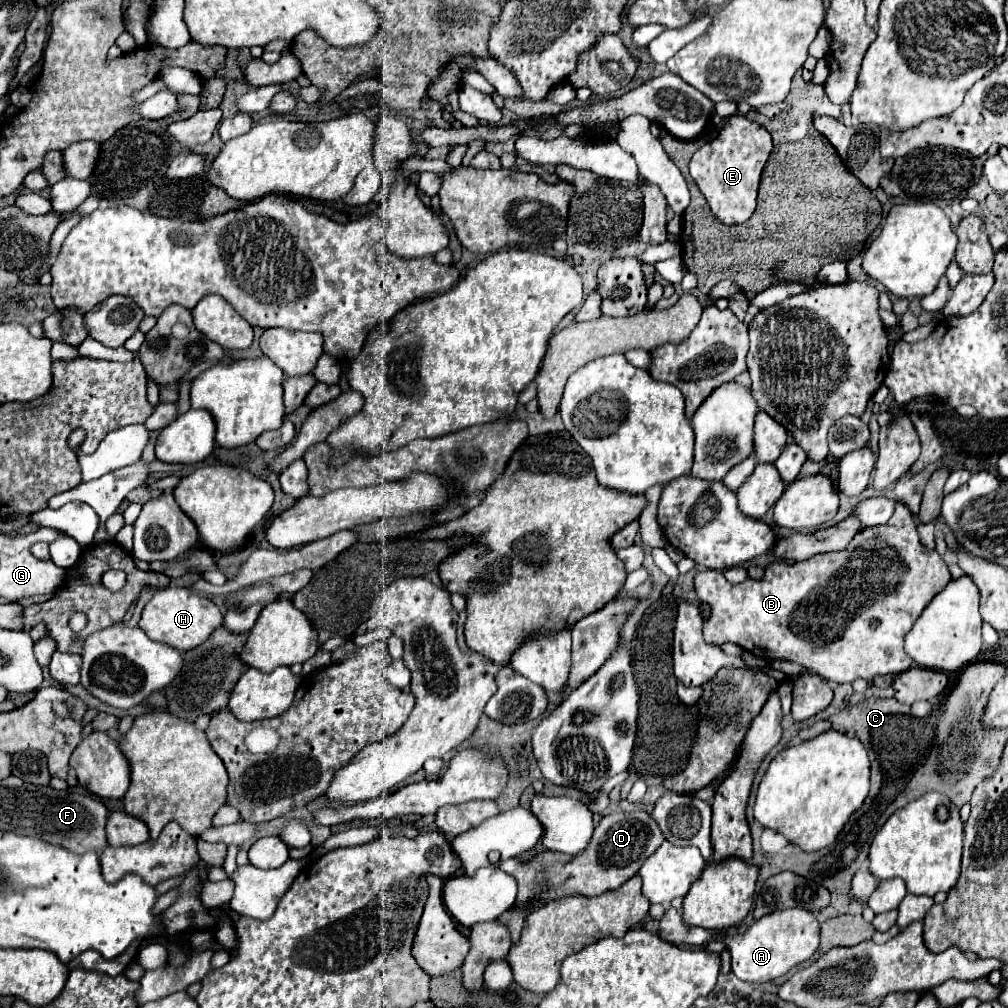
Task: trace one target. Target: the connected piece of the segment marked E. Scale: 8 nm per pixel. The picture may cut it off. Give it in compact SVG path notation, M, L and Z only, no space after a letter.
M730 116L724 122L718 136L714 140L710 140L708 144L704 144L692 156L692 160L690 160L690 176L694 178L696 186L704 194L704 198L708 200L708 206L710 206L712 214L722 224L742 224L754 214L754 210L756 210L756 192L758 192L758 184L760 184L760 172L762 172L762 168L764 168L764 164L768 160L770 150L772 150L772 138L766 132L766 128L762 128L758 122L750 122L744 116Z

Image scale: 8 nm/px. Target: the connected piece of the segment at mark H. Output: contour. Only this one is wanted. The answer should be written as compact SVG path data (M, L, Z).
M168 586L164 590L158 590L144 606L138 626L150 636L150 640L164 642L172 648L178 648L180 652L188 652L206 642L208 636L222 626L222 612L210 598L202 594L190 592L188 588Z

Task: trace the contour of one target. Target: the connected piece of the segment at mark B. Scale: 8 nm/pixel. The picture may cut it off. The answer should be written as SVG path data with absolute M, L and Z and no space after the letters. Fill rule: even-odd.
M898 502L896 512L892 516L892 520L888 520L884 526L876 526L876 528L868 528L866 534L858 534L848 548L840 550L840 552L824 552L824 554L816 554L804 562L784 562L784 560L776 560L772 564L766 566L766 572L760 580L744 580L742 584L730 584L722 572L718 570L700 570L694 576L694 590L696 596L700 596L702 602L706 602L710 606L710 618L704 622L704 640L708 644L724 644L724 642L732 642L738 644L740 648L744 648L746 652L752 652L758 658L766 658L766 660L790 660L796 662L800 666L804 666L806 670L824 676L824 680L828 682L854 682L856 678L864 678L864 680L872 680L876 674L898 674L904 672L912 666L912 658L904 652L904 634L910 630L910 626L916 622L916 618L920 616L920 612L926 608L926 604L950 582L950 570L946 566L946 562L942 560L942 556L936 550L928 550L922 540L918 538L918 530L916 530L916 520L912 516L912 512L908 510L906 504ZM796 632L816 632L816 640L812 640L810 636L804 634L796 634Z

